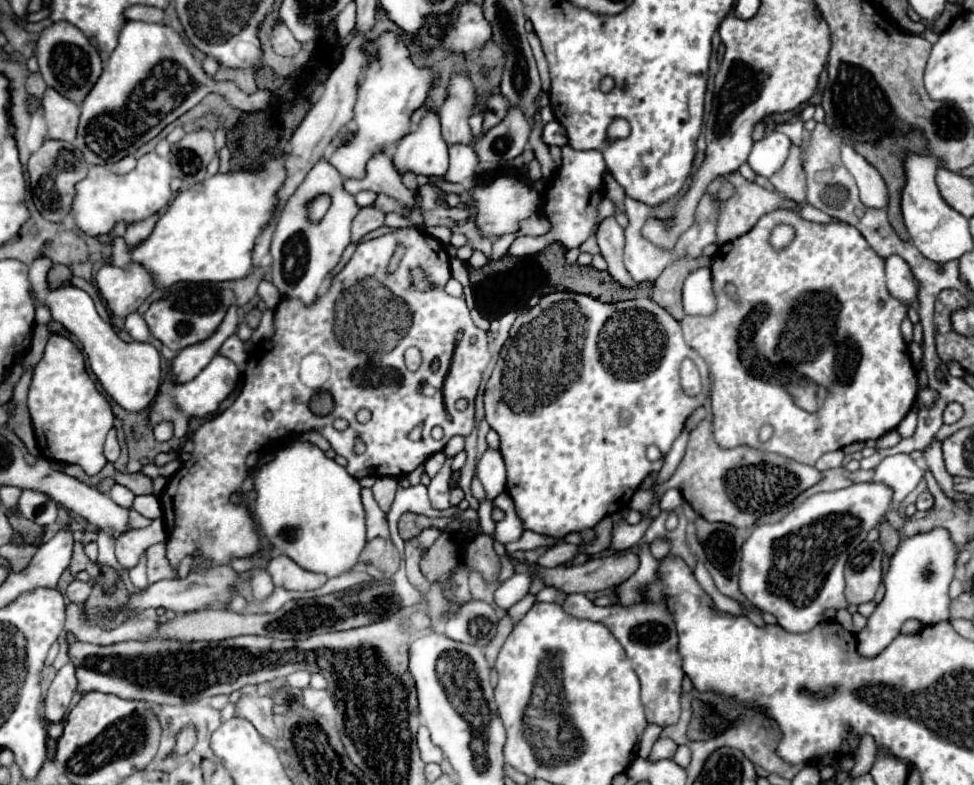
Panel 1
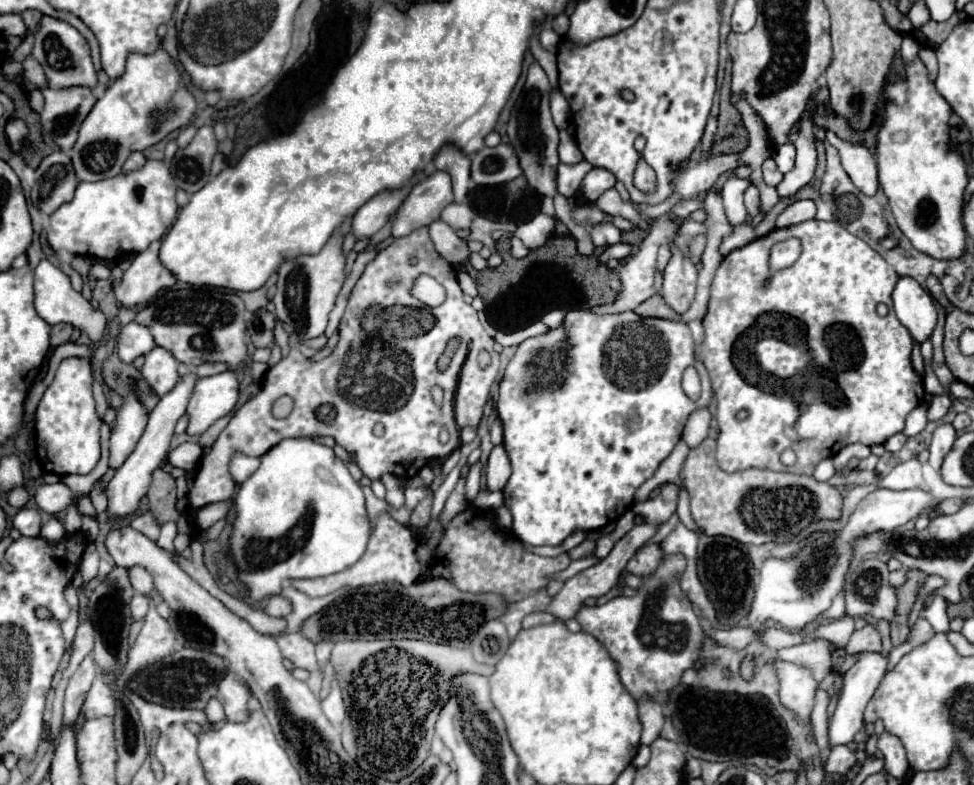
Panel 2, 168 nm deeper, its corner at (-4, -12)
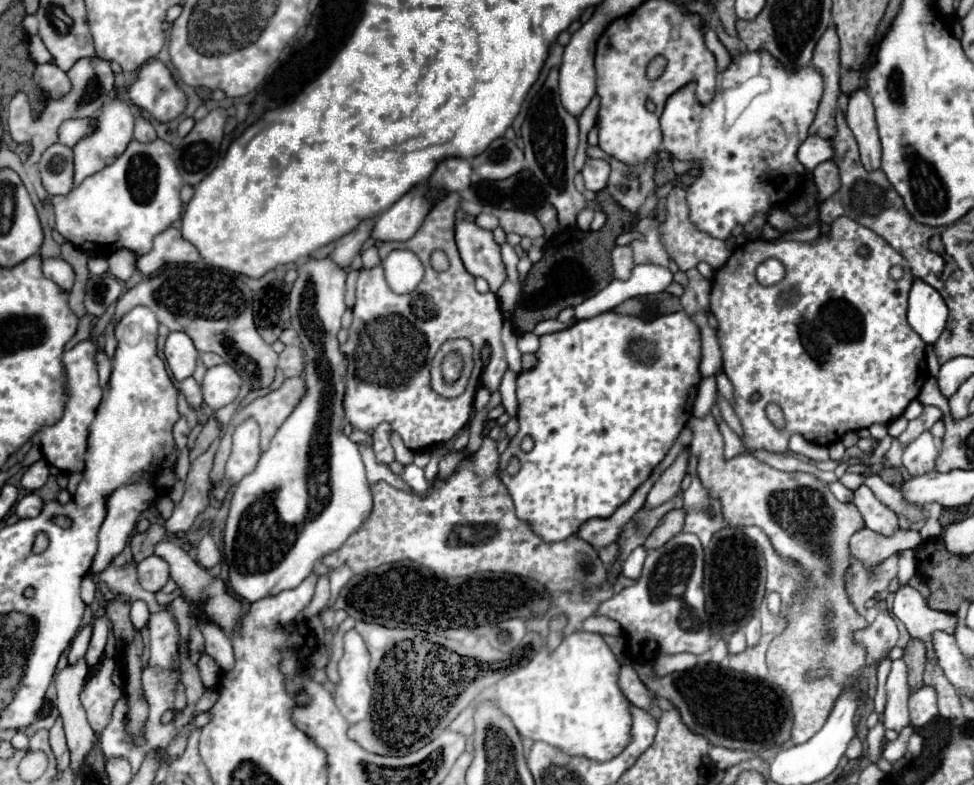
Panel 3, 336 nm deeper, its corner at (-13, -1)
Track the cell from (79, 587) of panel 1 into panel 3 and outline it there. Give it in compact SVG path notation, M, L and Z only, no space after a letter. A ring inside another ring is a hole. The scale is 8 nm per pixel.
M84 627L84 629L78 631L78 635L72 641L70 653L68 653L68 663L76 663L76 659L86 655L86 649L88 649L88 643L90 643L90 635L92 635L90 627Z

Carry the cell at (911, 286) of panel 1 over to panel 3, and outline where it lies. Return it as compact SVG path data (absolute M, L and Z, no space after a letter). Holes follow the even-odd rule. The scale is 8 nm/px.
M916 279L908 301L908 323L924 343L934 345L946 327L946 303L934 287Z

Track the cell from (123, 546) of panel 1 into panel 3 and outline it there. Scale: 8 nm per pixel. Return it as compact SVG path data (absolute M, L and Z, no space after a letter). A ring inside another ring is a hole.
M150 555L146 559L142 559L136 565L136 573L138 573L138 583L146 589L146 591L160 591L168 579L170 579L170 567L162 557Z

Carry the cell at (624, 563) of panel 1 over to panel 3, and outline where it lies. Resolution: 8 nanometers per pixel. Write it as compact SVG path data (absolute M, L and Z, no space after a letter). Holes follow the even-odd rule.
M672 509L668 511L662 521L658 523L658 527L650 533L650 537L646 539L646 547L648 549L656 549L656 547L662 547L668 539L672 539L674 535L678 535L684 527L684 517L686 517L686 511L684 509Z

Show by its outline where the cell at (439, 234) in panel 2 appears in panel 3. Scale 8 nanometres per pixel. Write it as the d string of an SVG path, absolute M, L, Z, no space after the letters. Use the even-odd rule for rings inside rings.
M456 221L456 245L468 273L484 277L490 283L490 291L498 293L506 281L506 265L492 231L486 231L472 221Z

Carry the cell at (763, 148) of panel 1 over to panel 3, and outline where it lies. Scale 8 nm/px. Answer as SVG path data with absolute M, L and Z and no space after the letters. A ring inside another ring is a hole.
M810 135L798 149L798 161L812 171L816 165L832 159L834 149L832 149L832 141L830 139L822 139L818 135Z

